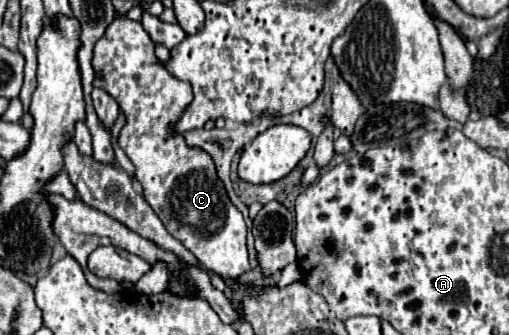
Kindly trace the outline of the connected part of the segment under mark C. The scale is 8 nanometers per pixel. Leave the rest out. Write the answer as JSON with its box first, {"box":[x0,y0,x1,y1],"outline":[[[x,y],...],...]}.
{"box":[93,16,249,280],"outline":[[[115,16],[113,24],[109,24],[105,36],[95,44],[93,50],[93,68],[97,72],[97,78],[93,86],[105,88],[119,104],[119,108],[127,116],[127,124],[123,126],[119,134],[119,146],[125,150],[125,154],[131,158],[135,170],[137,170],[137,182],[143,188],[145,200],[151,204],[155,214],[161,218],[165,228],[171,236],[181,240],[181,244],[197,258],[197,262],[225,278],[225,280],[237,280],[241,274],[249,270],[249,258],[247,258],[247,228],[241,212],[231,204],[227,198],[227,192],[221,184],[221,180],[215,174],[213,160],[209,154],[205,154],[199,148],[189,148],[181,134],[171,130],[171,124],[177,122],[187,108],[187,104],[193,100],[191,84],[181,82],[173,78],[157,60],[155,56],[155,44],[151,42],[149,34],[143,30],[139,22],[127,20],[125,16]]]}

